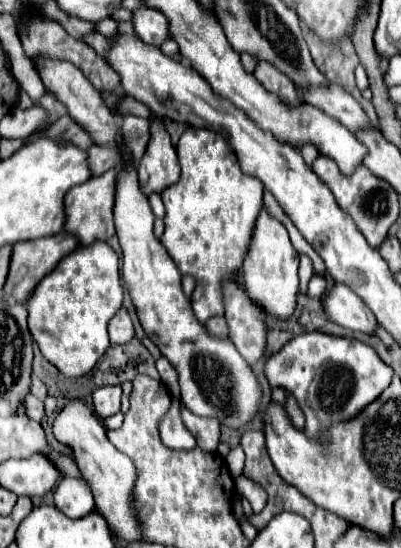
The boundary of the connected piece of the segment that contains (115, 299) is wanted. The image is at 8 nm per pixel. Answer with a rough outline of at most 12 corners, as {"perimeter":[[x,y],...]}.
{"perimeter":[[106,243],[66,255],[26,299],[48,363],[84,377],[122,307]]}

